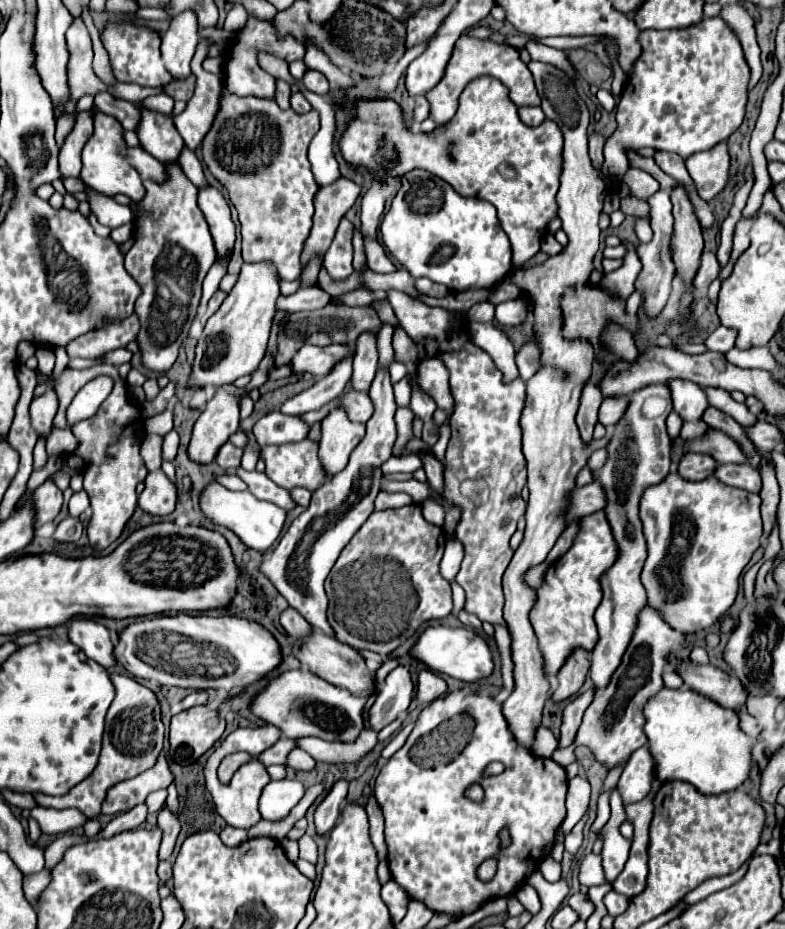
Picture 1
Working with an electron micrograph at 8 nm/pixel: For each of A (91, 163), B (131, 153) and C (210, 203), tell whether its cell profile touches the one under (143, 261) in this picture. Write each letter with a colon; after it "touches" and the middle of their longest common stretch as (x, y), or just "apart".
A: touches (145, 190)
B: touches (156, 180)
C: touches (206, 221)

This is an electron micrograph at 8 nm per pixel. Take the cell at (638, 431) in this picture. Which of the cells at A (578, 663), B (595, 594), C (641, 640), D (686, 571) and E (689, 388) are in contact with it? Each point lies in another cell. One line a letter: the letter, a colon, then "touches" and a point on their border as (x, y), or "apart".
A: touches (590, 664)
B: touches (602, 576)
C: touches (625, 650)
D: touches (643, 534)
E: touches (670, 396)

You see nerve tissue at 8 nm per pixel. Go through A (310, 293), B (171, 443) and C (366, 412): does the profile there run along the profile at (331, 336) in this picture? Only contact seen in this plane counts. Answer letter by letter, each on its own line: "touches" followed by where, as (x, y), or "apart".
A: touches (311, 310)
B: apart
C: apart

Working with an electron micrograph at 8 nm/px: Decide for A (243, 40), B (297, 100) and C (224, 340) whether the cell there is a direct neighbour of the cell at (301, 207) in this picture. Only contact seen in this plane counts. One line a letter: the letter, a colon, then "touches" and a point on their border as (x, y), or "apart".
A: touches (247, 95)
B: touches (300, 113)
C: touches (267, 260)

